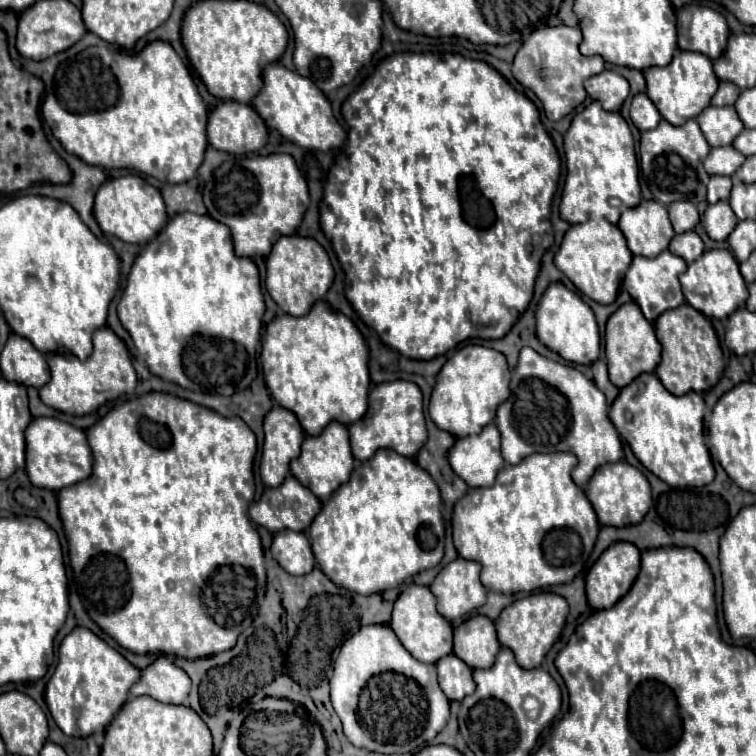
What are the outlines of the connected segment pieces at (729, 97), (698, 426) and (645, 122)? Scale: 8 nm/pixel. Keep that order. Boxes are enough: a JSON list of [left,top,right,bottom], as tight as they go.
[[712,82,740,106],[610,374,714,488],[630,94,660,132]]

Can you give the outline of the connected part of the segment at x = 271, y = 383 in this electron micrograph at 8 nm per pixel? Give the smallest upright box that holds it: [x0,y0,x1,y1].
[260,300,370,436]

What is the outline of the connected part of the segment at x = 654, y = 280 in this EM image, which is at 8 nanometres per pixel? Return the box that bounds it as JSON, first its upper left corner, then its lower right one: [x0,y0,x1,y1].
[624,250,686,324]

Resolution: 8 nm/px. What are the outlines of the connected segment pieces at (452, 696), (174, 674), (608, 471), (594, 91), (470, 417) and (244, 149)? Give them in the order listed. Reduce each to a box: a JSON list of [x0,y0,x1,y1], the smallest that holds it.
[[438,654,476,702],[130,656,190,704],[586,462,652,526],[584,70,630,112],[428,346,510,438],[208,102,268,154]]

